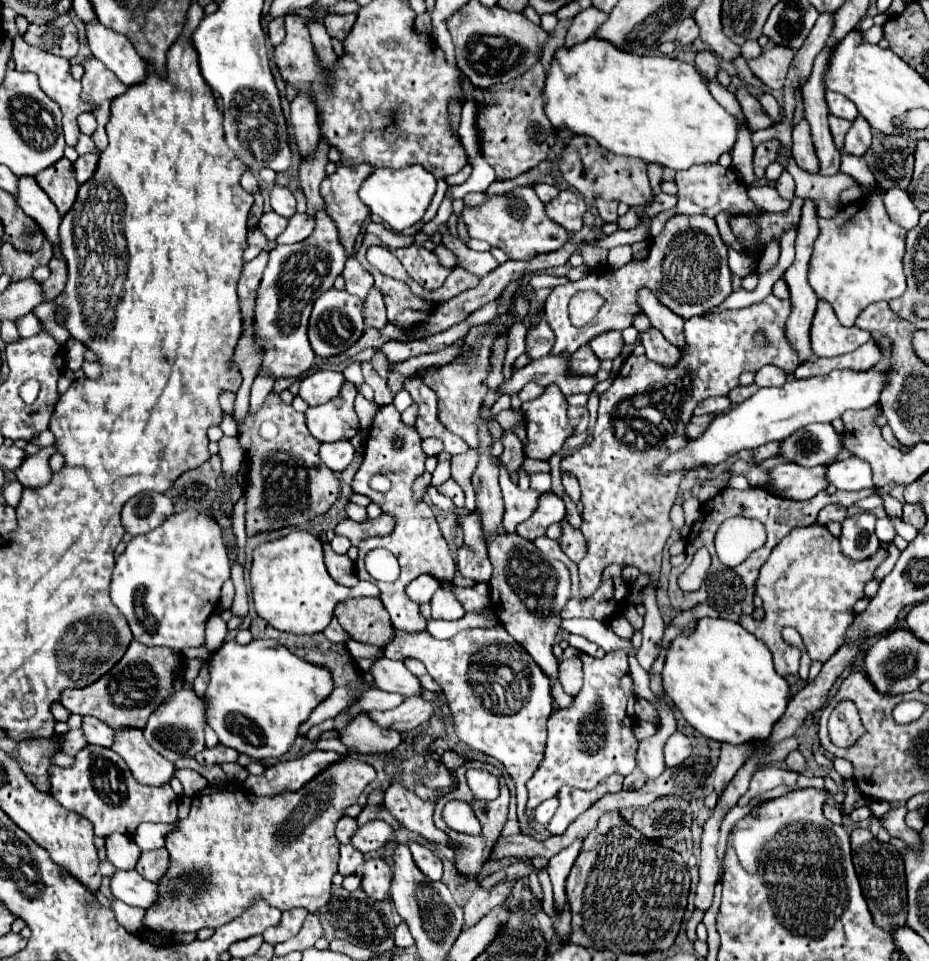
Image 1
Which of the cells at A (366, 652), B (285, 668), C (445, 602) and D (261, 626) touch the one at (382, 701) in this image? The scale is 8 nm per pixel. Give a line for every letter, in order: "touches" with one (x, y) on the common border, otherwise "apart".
A: apart
B: apart
C: apart
D: touches (366, 691)

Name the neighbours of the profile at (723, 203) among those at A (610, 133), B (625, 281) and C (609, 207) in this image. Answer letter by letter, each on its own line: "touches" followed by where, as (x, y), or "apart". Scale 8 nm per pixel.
A: touches (697, 164)
B: touches (696, 215)
C: apart

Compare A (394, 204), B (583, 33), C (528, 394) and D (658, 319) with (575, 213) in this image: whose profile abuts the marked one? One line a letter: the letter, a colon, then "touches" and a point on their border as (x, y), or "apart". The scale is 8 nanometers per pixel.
A: apart
B: apart
C: apart
D: apart

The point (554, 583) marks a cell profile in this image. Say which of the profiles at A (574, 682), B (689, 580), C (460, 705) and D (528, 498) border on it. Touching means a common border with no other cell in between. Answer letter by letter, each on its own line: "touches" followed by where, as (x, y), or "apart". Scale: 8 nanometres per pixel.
A: touches (558, 672)
B: apart
C: touches (525, 651)
D: touches (508, 533)

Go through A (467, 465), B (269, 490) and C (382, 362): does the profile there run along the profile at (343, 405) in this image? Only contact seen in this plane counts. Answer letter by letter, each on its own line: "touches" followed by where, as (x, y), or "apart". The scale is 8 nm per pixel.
A: apart
B: touches (309, 430)
C: apart

